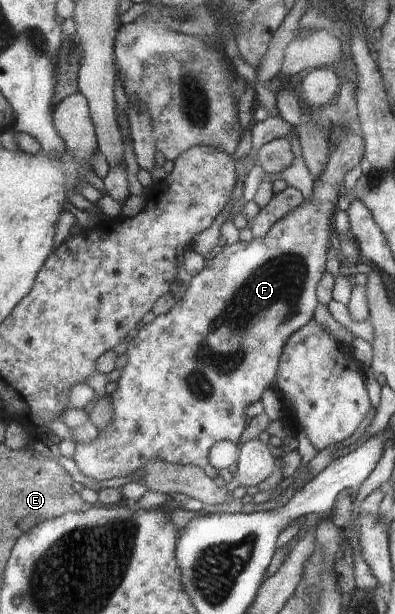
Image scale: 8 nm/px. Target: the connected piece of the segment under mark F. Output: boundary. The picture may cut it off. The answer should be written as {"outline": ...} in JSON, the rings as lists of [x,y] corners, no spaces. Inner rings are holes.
{"outline":[[[354,129],[352,132],[348,132],[348,134],[344,136],[344,140],[340,140],[340,144],[336,144],[336,148],[330,151],[331,154],[329,155],[324,172],[322,172],[314,182],[312,198],[304,198],[303,204],[300,204],[300,208],[296,208],[296,211],[293,211],[292,215],[285,215],[283,219],[281,219],[279,223],[276,223],[271,231],[267,233],[267,236],[263,238],[254,237],[251,242],[239,241],[236,242],[236,244],[227,244],[224,246],[222,251],[212,258],[212,260],[206,261],[206,266],[204,266],[198,274],[192,276],[188,290],[186,290],[181,300],[176,302],[176,305],[170,312],[155,316],[151,322],[142,325],[141,328],[138,329],[136,338],[128,342],[128,347],[125,352],[128,356],[128,362],[116,382],[118,388],[109,395],[110,404],[112,404],[112,422],[110,422],[110,426],[98,428],[96,438],[90,442],[75,442],[76,446],[74,446],[71,458],[82,474],[96,482],[127,477],[137,473],[140,468],[146,467],[147,464],[153,460],[164,460],[164,462],[180,465],[192,464],[202,468],[203,472],[206,472],[211,478],[219,474],[216,472],[216,468],[210,464],[210,460],[208,460],[208,454],[210,454],[212,446],[218,444],[218,442],[222,442],[222,440],[230,440],[234,442],[234,444],[240,443],[240,436],[244,434],[244,426],[246,426],[242,414],[246,414],[246,408],[248,408],[252,402],[256,402],[256,400],[262,396],[262,392],[274,382],[274,378],[276,378],[276,374],[278,374],[280,356],[282,356],[282,352],[284,352],[284,346],[286,346],[288,338],[290,338],[298,328],[302,328],[304,324],[311,322],[310,318],[312,318],[314,308],[316,308],[316,302],[319,300],[318,287],[324,275],[326,275],[326,272],[324,272],[324,264],[326,264],[326,250],[328,250],[328,216],[330,216],[332,210],[334,210],[334,204],[336,204],[336,198],[338,198],[338,186],[340,186],[342,178],[346,181],[347,175],[351,172],[352,168],[359,167],[363,161],[365,151],[366,145],[363,142],[360,131]]]}

